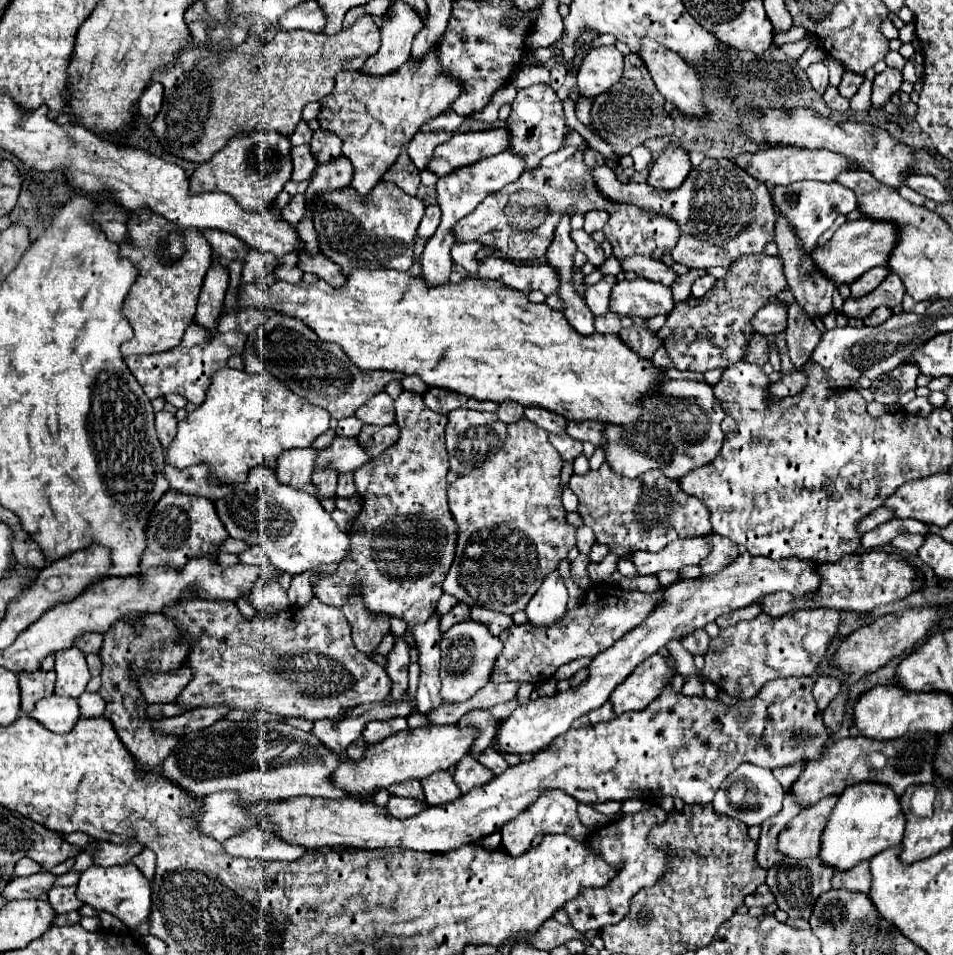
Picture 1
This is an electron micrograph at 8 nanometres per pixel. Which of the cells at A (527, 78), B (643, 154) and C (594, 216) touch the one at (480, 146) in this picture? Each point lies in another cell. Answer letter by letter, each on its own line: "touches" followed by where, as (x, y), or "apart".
A: apart
B: apart
C: apart

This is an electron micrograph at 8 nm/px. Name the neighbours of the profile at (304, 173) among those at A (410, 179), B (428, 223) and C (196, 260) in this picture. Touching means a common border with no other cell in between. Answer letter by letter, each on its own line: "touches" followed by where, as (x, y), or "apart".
A: apart
B: apart
C: apart

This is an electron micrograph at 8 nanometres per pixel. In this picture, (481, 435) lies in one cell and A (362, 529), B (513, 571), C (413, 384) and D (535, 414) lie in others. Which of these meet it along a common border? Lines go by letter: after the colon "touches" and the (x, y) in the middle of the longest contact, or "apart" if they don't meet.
A: touches (445, 443)
B: touches (487, 457)
C: apart
D: apart

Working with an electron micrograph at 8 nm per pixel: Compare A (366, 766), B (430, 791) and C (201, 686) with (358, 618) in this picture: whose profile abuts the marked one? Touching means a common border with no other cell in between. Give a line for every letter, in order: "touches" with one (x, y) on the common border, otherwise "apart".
A: apart
B: apart
C: touches (351, 634)

